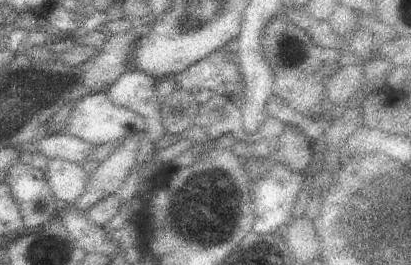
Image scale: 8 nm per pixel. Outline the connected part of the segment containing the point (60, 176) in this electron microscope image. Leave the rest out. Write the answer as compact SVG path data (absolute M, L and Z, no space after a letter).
M52 158L48 161L46 177L54 197L60 204L71 206L85 192L91 176L81 164Z

